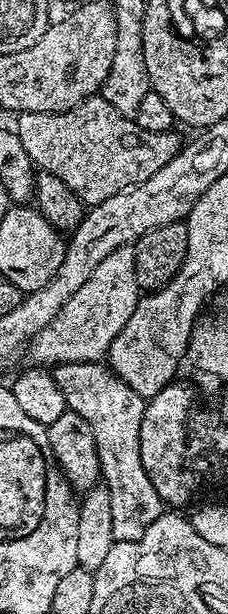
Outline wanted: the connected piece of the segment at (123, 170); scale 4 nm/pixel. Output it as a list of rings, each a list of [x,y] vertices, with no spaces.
[[[101,96],[85,98],[80,105],[63,114],[28,114],[25,112],[17,115],[16,129],[24,149],[34,162],[38,170],[52,172],[52,176],[60,176],[72,192],[87,207],[100,204],[108,200],[108,196],[116,196],[116,192],[126,190],[130,186],[148,180],[148,176],[156,176],[172,156],[182,151],[184,138],[174,134],[173,129],[164,132],[148,132],[140,128],[133,117],[116,112],[112,104],[108,104]]]

